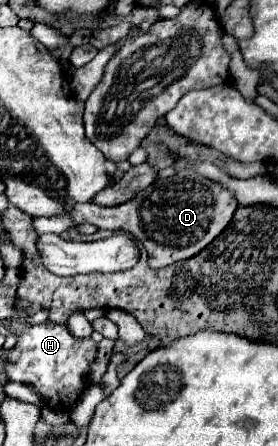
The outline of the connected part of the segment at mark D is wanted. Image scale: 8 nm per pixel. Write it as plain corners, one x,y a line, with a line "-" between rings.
186,169
176,173
174,177
152,183
148,189
140,191
136,197
132,197
124,205
114,205
114,207
104,207
96,203
76,205
70,215
36,217
34,229
38,235
42,233
60,235
62,231
66,231
68,227
76,223
92,223
98,229
124,231
124,233
130,233
134,239
138,239
146,247
148,265
152,269
160,269
200,253
232,221
236,207
238,207
238,201
230,191

